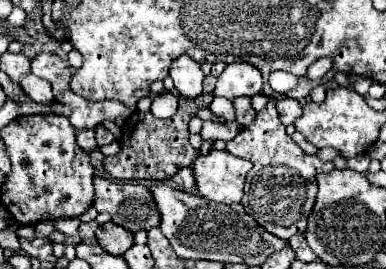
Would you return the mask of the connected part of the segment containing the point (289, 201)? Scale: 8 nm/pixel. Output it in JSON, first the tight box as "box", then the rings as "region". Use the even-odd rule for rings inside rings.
{"box":[226,99,334,239],"region":[[[274,99],[268,103],[268,111],[256,115],[256,121],[242,129],[232,141],[226,143],[226,149],[254,163],[254,167],[246,175],[242,205],[250,217],[254,217],[268,233],[290,239],[296,233],[304,233],[306,219],[312,211],[316,199],[316,175],[330,173],[334,169],[332,163],[322,163],[316,155],[306,155],[292,137],[286,135],[284,125],[278,119],[278,111],[274,107]]]}

